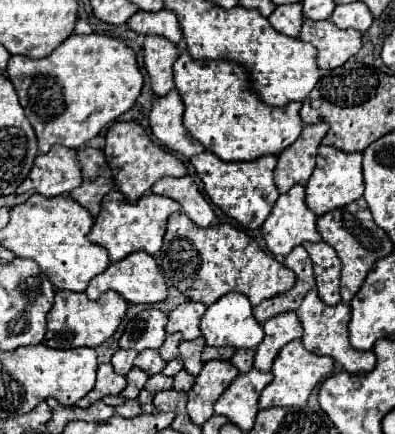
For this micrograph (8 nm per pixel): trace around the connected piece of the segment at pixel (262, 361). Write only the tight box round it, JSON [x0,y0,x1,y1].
[255,312,303,372]

